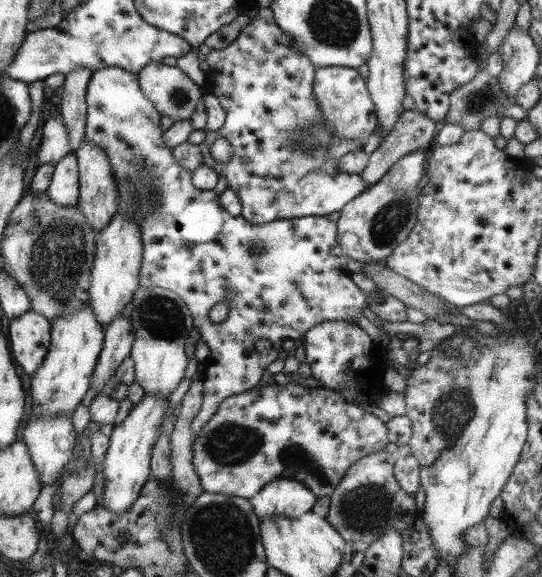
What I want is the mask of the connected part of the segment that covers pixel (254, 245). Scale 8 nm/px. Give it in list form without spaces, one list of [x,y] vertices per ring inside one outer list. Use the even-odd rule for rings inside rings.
[[[102,67],[100,70],[92,71],[86,87],[85,103],[87,106],[85,138],[92,145],[100,146],[100,149],[104,151],[104,155],[108,158],[108,164],[110,164],[110,169],[112,169],[112,179],[114,179],[114,185],[116,185],[116,213],[124,215],[124,212],[126,212],[128,217],[130,217],[128,221],[134,223],[139,229],[142,249],[138,276],[139,286],[144,286],[144,288],[148,288],[148,286],[164,288],[180,297],[184,301],[186,308],[190,311],[193,318],[193,327],[198,330],[199,338],[209,348],[209,355],[204,360],[205,366],[203,367],[203,375],[200,380],[203,384],[203,399],[200,410],[196,413],[190,424],[191,433],[193,434],[191,442],[194,442],[200,434],[200,429],[208,423],[210,416],[216,412],[218,405],[224,399],[259,386],[258,380],[260,380],[260,376],[262,376],[266,366],[285,355],[282,349],[282,342],[284,340],[299,342],[304,333],[309,328],[312,328],[312,325],[320,324],[327,320],[345,320],[346,322],[356,323],[356,318],[368,306],[369,298],[352,283],[351,274],[346,269],[346,253],[338,246],[336,240],[337,229],[334,222],[328,221],[326,217],[302,216],[296,219],[272,220],[272,222],[266,224],[250,224],[250,222],[246,222],[240,216],[230,216],[230,214],[227,214],[220,207],[218,196],[212,191],[196,189],[191,184],[190,171],[184,170],[180,164],[174,162],[171,148],[168,148],[168,145],[164,145],[164,142],[160,140],[161,136],[163,136],[163,130],[159,125],[161,114],[140,90],[137,74],[132,74],[120,67]],[[224,296],[232,296],[229,301],[226,318],[217,323],[210,321],[208,319],[210,308],[218,304],[220,300],[223,300]],[[258,337],[267,338],[271,342],[271,351],[266,356],[258,356],[253,352],[252,343],[254,338]]]

